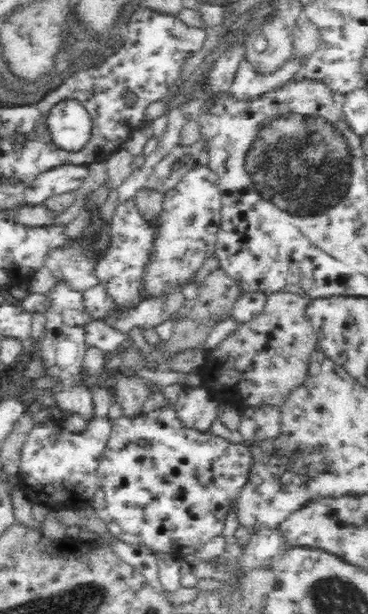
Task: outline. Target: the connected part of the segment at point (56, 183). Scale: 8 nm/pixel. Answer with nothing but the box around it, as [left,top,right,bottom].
[25,165,90,205]

